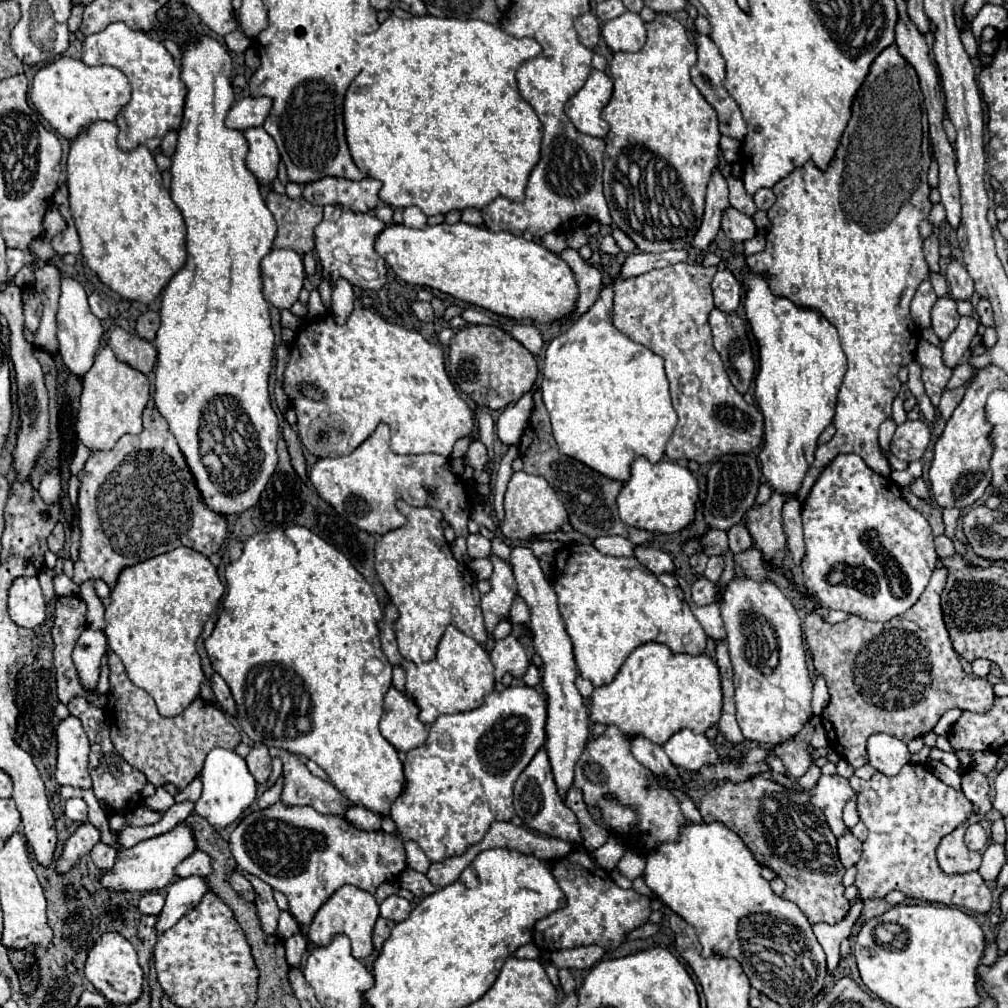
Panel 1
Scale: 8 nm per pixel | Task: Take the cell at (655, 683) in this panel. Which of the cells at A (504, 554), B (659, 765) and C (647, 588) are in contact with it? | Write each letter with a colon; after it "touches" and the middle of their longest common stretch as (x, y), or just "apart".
A: apart
B: touches (646, 738)
C: touches (643, 644)

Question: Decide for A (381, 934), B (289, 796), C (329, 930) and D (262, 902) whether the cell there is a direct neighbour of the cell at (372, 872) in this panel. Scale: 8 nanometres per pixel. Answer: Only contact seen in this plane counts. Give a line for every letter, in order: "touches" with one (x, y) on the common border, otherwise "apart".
A: apart
B: touches (312, 808)
C: touches (332, 894)
D: touches (259, 878)

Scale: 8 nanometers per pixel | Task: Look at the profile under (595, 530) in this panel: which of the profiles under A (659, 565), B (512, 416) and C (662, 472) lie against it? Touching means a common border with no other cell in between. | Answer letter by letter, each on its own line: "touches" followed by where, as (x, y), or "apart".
A: touches (643, 544)
B: touches (529, 416)
C: touches (625, 522)

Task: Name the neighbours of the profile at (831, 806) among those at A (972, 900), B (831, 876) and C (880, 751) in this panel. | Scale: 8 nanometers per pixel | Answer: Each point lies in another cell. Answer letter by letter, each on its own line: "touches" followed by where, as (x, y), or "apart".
A: touches (851, 786)
B: touches (823, 813)
C: apart

